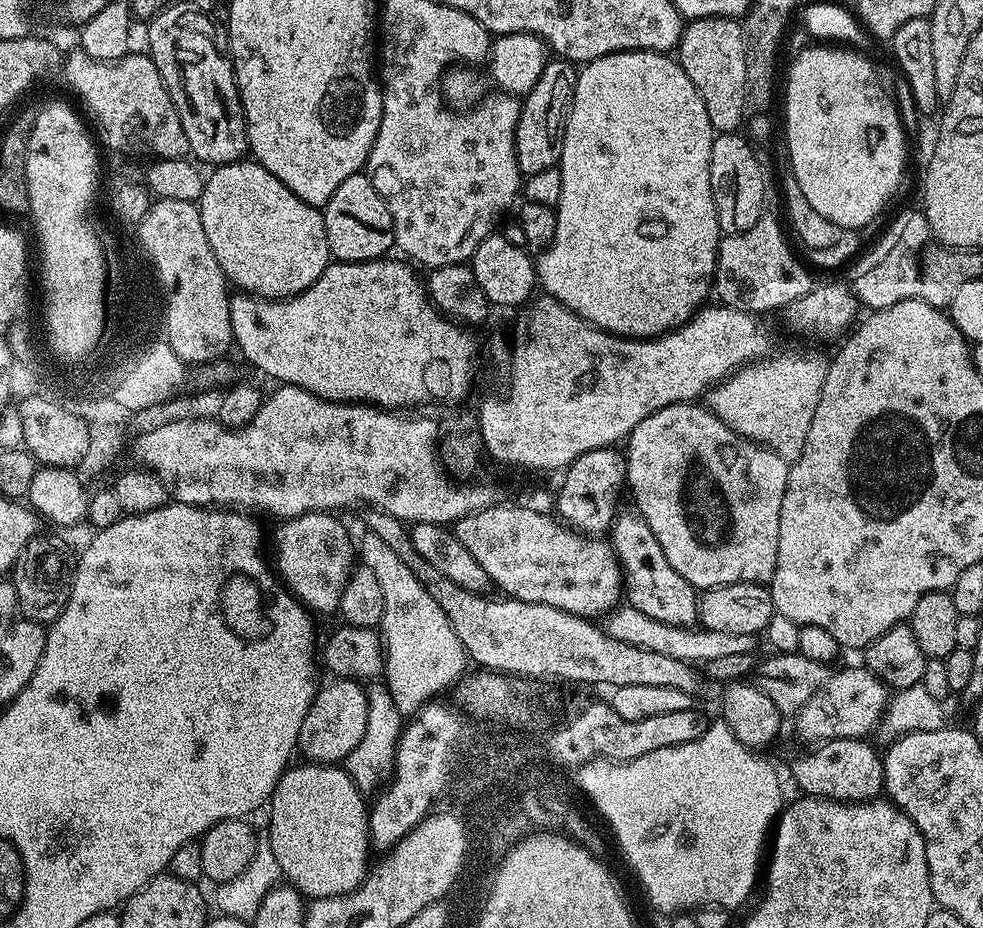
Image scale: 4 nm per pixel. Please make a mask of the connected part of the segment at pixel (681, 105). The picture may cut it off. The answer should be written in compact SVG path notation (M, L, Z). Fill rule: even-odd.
M611 52L608 56L583 65L576 78L576 89L572 95L572 107L568 109L568 119L564 121L564 141L558 165L562 174L562 196L558 198L554 209L554 238L534 260L539 287L574 315L581 316L586 323L593 324L604 332L611 332L614 336L662 336L696 315L707 301L704 299L710 296L716 275L716 255L722 239L714 206L714 194L710 186L710 150L713 139L714 129L702 98L694 82L690 82L682 66L671 55L662 52Z

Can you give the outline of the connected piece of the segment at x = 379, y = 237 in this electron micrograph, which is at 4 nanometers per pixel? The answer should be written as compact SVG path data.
M363 171L355 172L324 204L322 209L326 242L331 255L340 262L353 260L378 260L393 251L396 239L392 229L392 219L388 204L378 194L372 184L371 175Z

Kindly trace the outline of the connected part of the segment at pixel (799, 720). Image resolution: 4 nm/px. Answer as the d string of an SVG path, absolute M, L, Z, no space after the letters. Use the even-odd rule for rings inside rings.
M867 667L833 671L806 705L796 713L797 736L809 744L834 739L867 737L877 727L888 705L888 688Z

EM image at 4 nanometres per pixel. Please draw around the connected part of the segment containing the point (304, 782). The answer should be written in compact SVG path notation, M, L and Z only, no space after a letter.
M311 762L301 765L301 768L292 766L285 771L272 792L270 801L272 817L268 820L266 834L270 838L274 858L278 858L280 875L297 892L308 898L342 896L354 892L364 883L364 877L370 868L368 808L366 800L363 800L365 797L343 767Z

